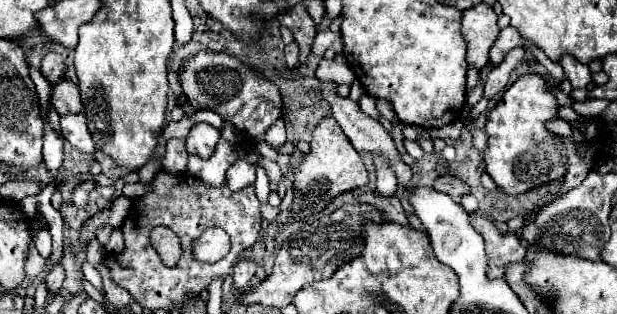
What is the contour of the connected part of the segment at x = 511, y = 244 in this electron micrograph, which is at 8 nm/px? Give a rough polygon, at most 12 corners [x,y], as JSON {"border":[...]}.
{"border":[[485,216],[471,224],[485,238],[489,278],[503,278],[507,264],[525,260],[517,234],[499,232]]}

